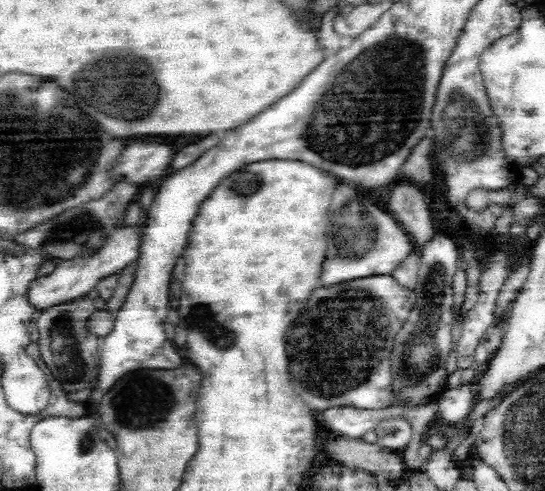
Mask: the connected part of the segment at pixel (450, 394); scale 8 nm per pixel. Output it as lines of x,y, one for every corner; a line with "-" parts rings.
466,383
457,388
446,389
438,401
442,419
450,425
459,427
473,410
473,383

